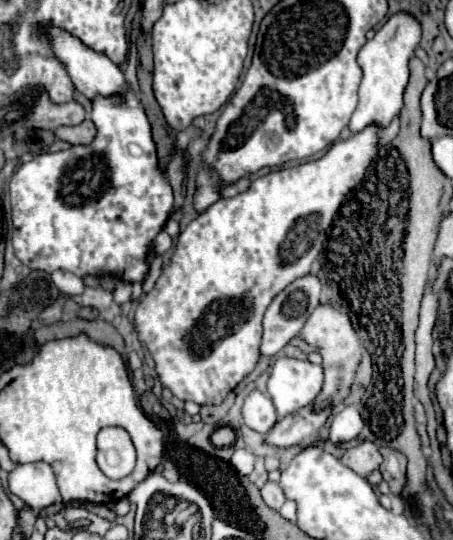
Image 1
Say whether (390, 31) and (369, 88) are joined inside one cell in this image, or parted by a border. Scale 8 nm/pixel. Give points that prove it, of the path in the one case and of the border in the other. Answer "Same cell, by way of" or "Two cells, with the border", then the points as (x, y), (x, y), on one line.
Same cell, by way of (367, 59)

